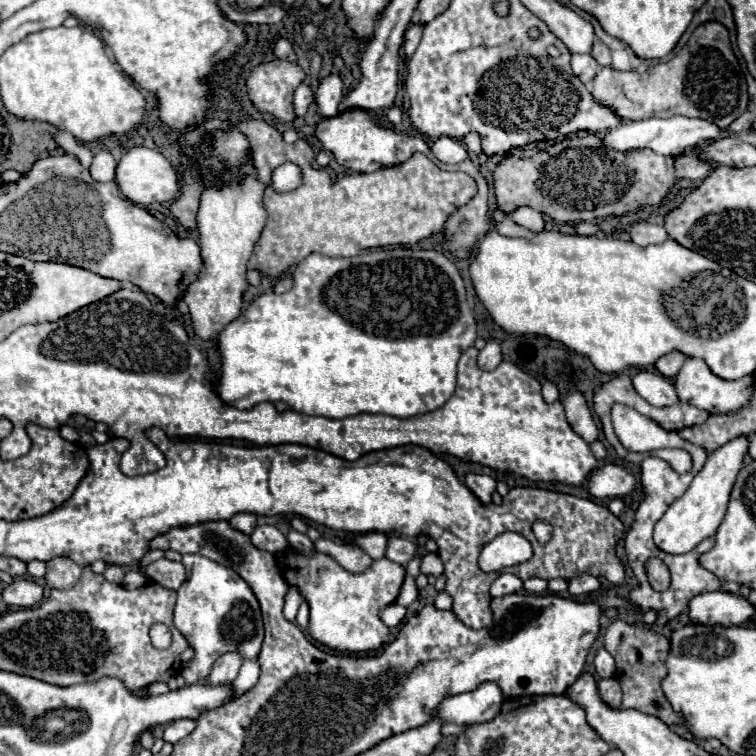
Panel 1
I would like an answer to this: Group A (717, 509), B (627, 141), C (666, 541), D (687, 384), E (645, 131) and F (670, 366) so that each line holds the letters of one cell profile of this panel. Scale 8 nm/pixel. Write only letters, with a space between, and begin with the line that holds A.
A C
B E
D
F

